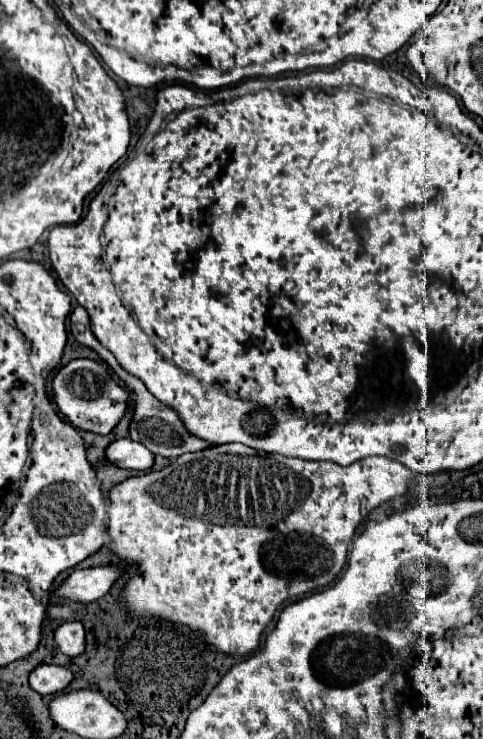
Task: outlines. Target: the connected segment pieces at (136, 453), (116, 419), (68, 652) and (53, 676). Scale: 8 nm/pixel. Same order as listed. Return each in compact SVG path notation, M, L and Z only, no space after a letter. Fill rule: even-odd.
M125 438L125 440L115 440L107 448L107 460L119 468L147 472L155 464L155 454L147 450L143 444Z
M79 358L63 366L57 376L53 378L53 392L59 410L67 416L67 420L87 432L95 434L109 434L125 416L129 392L121 386L117 374L103 364L87 358Z
M65 622L55 630L55 642L65 656L79 656L85 650L85 628L81 622Z
M41 664L37 666L31 676L29 676L29 684L35 692L49 696L49 694L57 694L63 692L73 680L73 672L65 666L53 666L53 664Z

